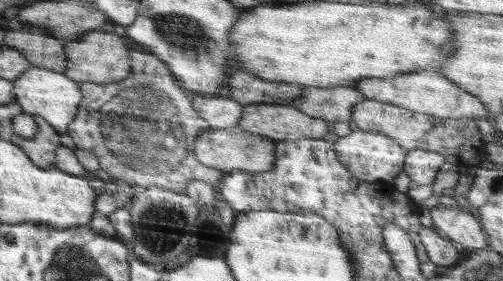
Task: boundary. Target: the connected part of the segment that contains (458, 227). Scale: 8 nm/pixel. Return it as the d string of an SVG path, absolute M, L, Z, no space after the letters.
M437 205L430 210L433 229L442 231L451 241L462 244L468 249L484 250L487 248L487 237L476 215L456 206Z

